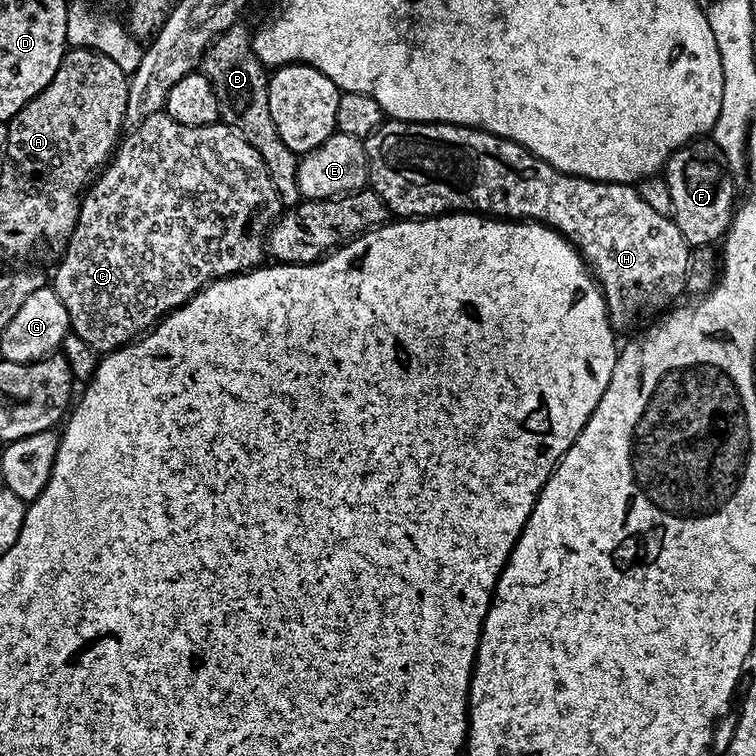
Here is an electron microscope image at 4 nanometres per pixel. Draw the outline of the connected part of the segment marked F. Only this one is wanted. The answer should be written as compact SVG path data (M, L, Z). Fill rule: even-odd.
M697 138L672 153L662 169L664 181L674 202L672 211L682 238L692 248L719 245L732 226L732 214L738 207L736 184L722 150L710 138Z

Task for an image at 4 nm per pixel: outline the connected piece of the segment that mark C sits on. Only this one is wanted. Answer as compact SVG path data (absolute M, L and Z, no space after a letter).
M158 111L135 125L129 132L132 133L119 141L118 151L95 177L91 187L83 193L80 215L76 217L76 229L63 249L64 257L56 268L54 281L58 298L62 298L62 306L66 306L71 335L76 335L86 347L93 348L94 351L100 352L99 354L107 354L116 348L131 344L141 334L149 331L157 321L167 316L172 309L183 306L195 292L200 292L213 280L222 280L225 276L236 276L239 272L250 272L253 268L261 267L265 263L270 225L282 215L282 205L274 190L274 182L270 182L270 174L258 150L254 150L254 146L250 146L250 142L246 142L246 138L242 138L242 134L235 132L229 124L217 122L202 126L186 126L182 122L174 122L163 111Z

